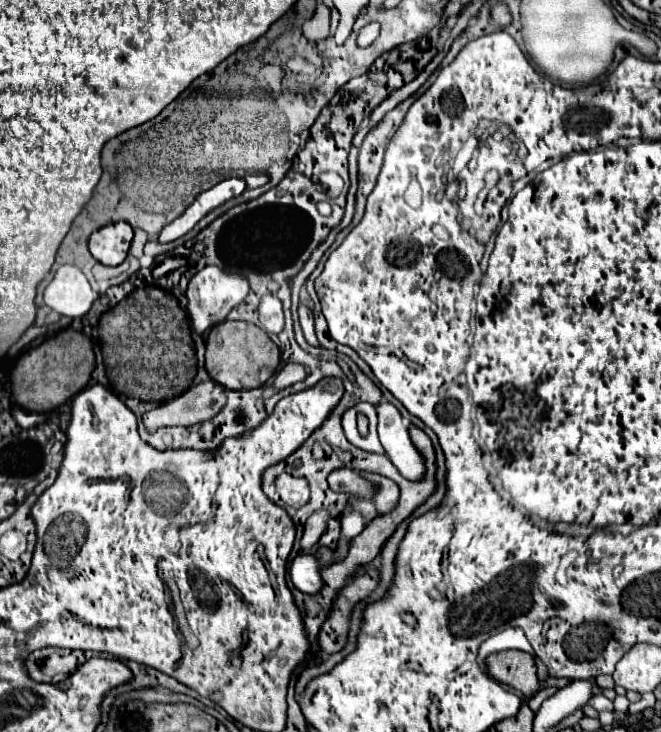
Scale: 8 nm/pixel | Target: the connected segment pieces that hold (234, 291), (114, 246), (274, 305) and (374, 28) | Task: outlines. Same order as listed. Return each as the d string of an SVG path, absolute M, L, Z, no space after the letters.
M205 267L191 277L187 287L187 311L195 331L203 333L211 325L225 321L227 313L237 307L249 293L249 283L241 273L225 273L219 267Z
M119 221L101 227L89 239L91 255L103 265L119 265L131 247L133 229L129 223Z
M265 295L259 305L261 327L267 333L279 333L283 329L283 307L275 295Z
M369 23L367 27L363 27L363 29L359 31L357 43L359 43L361 47L365 47L365 45L371 45L371 43L377 39L377 35L379 35L379 23Z

